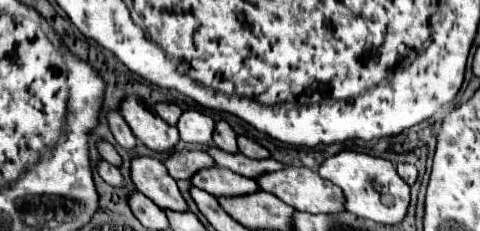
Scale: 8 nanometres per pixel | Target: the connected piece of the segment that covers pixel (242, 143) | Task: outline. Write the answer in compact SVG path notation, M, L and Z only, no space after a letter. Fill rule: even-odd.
M238 137L238 147L240 147L240 153L250 157L250 159L268 159L270 157L270 151L246 137Z

